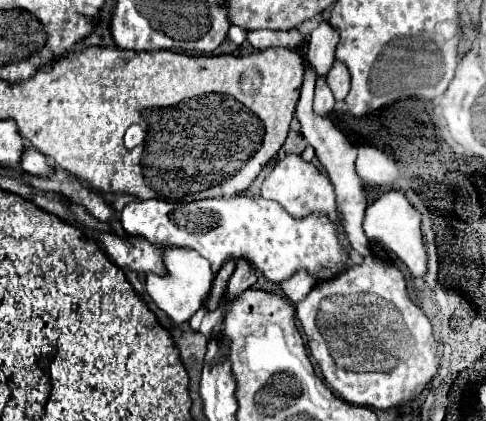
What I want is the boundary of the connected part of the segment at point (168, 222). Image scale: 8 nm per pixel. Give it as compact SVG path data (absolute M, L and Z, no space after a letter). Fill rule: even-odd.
M236 195L230 199L214 197L192 203L160 199L132 201L122 209L120 221L128 235L142 235L156 245L198 249L198 253L210 261L214 273L218 273L226 261L234 259L236 263L248 261L272 283L282 283L300 269L308 271L316 281L326 281L338 275L350 261L348 251L342 247L340 233L328 215L314 211L298 219L284 211L280 203L264 197Z

